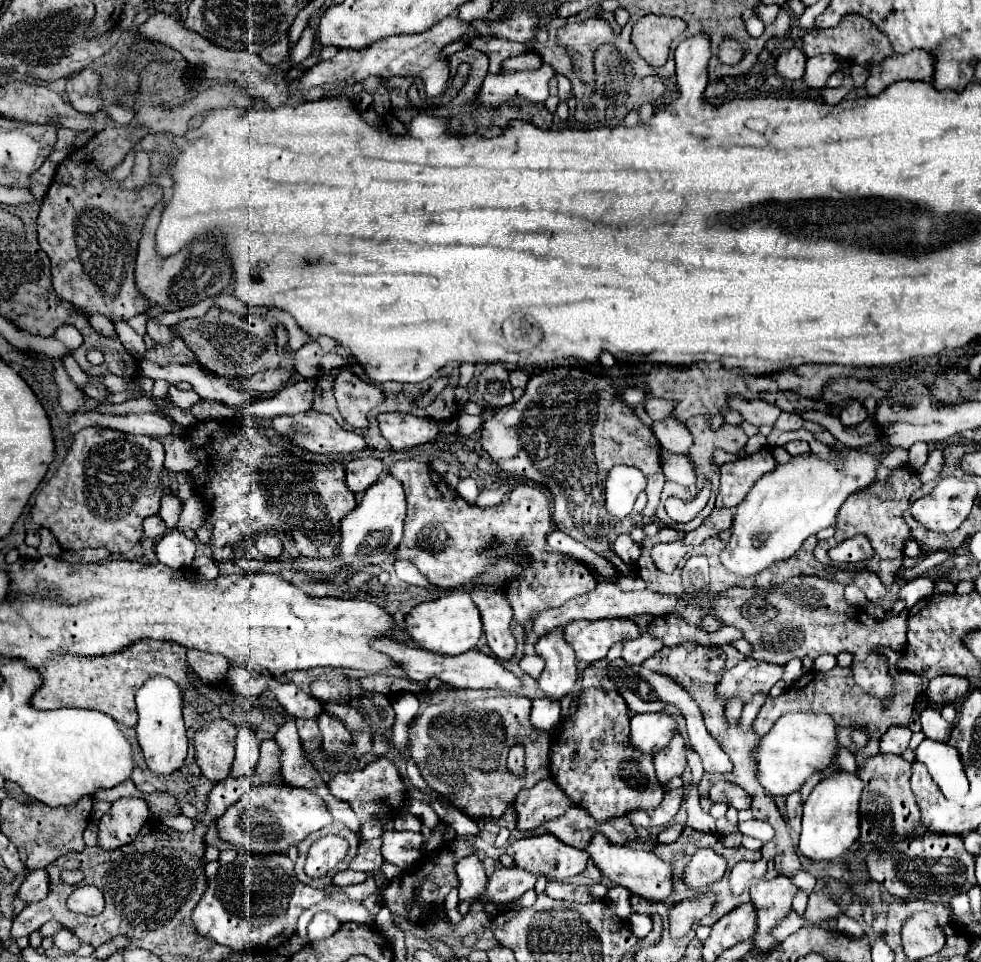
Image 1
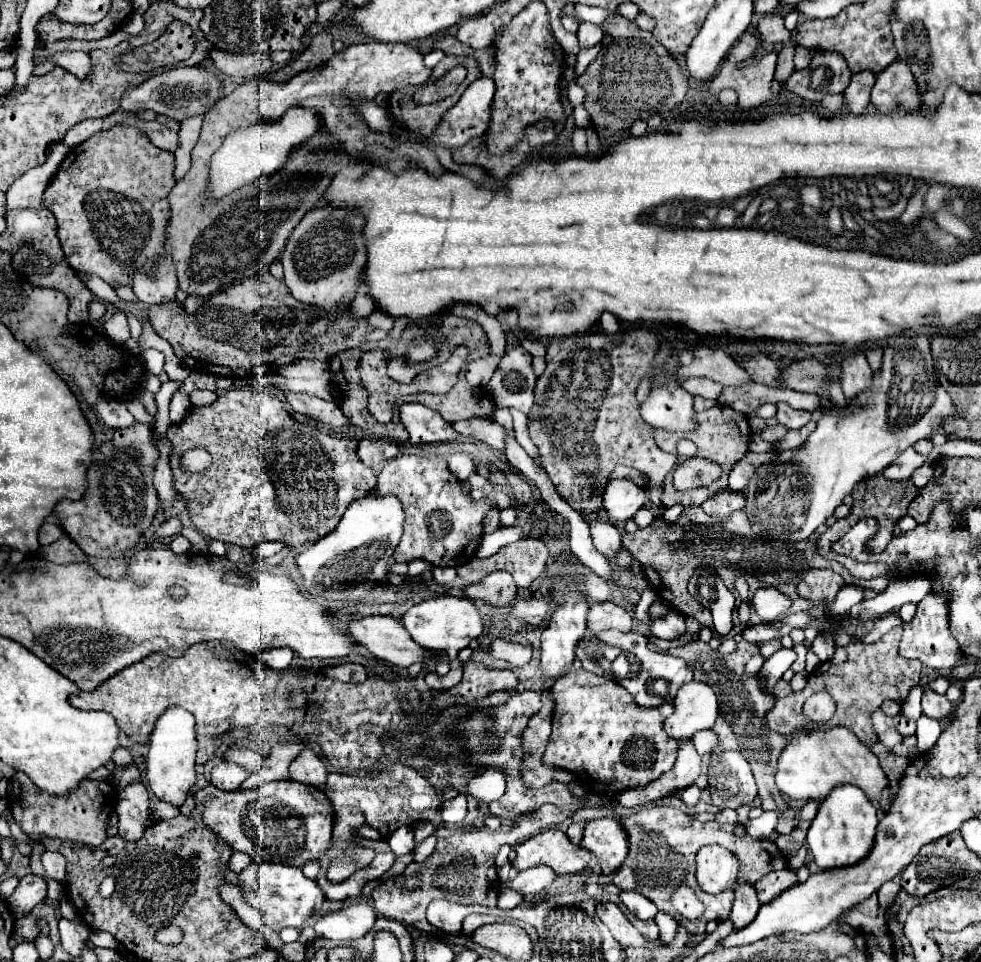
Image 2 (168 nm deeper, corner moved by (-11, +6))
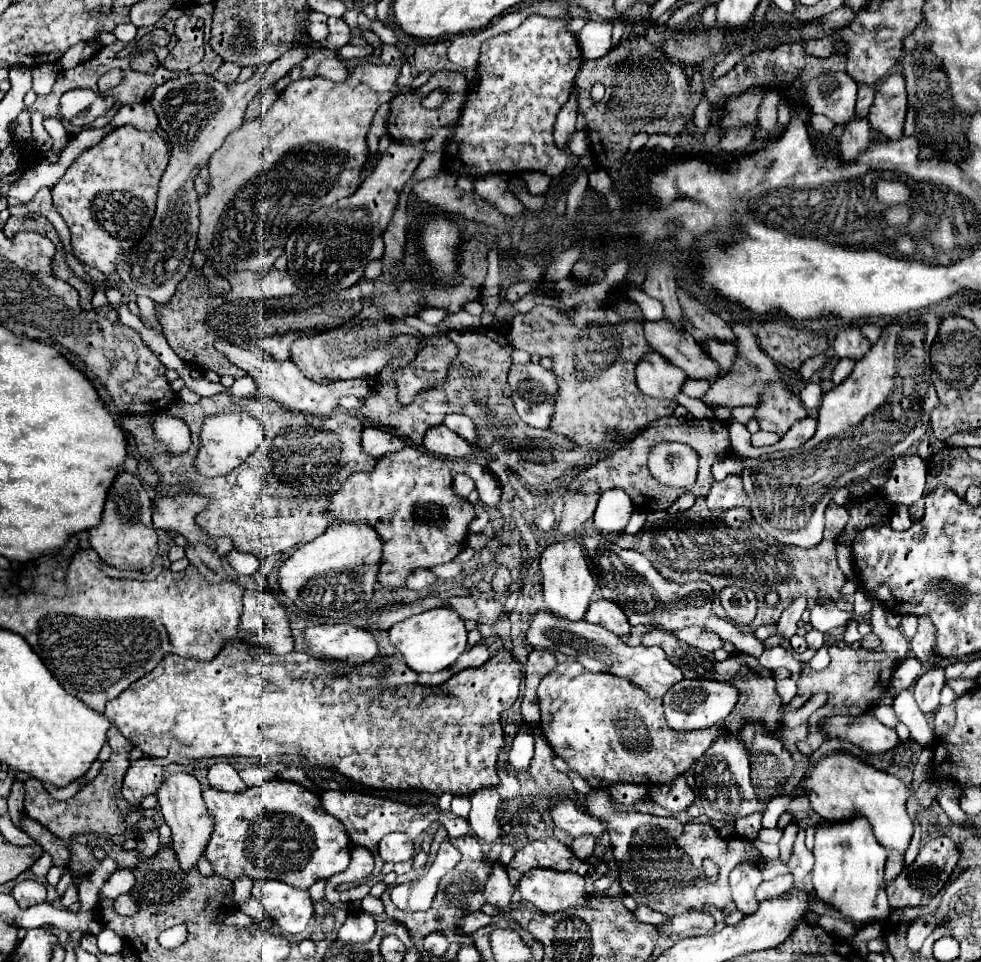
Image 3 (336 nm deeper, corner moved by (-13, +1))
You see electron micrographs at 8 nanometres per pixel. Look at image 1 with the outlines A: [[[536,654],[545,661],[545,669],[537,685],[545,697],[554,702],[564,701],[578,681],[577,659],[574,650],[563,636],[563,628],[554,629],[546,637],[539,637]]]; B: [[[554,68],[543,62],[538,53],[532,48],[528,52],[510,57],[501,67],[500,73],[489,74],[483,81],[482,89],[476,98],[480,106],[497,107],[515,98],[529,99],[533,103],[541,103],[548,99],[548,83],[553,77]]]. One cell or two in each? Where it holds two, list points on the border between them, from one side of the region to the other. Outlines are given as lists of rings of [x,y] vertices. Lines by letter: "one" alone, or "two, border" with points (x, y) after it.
A: one
B: two, border (543, 63), (537, 68), (515, 71), (504, 70), (501, 72)

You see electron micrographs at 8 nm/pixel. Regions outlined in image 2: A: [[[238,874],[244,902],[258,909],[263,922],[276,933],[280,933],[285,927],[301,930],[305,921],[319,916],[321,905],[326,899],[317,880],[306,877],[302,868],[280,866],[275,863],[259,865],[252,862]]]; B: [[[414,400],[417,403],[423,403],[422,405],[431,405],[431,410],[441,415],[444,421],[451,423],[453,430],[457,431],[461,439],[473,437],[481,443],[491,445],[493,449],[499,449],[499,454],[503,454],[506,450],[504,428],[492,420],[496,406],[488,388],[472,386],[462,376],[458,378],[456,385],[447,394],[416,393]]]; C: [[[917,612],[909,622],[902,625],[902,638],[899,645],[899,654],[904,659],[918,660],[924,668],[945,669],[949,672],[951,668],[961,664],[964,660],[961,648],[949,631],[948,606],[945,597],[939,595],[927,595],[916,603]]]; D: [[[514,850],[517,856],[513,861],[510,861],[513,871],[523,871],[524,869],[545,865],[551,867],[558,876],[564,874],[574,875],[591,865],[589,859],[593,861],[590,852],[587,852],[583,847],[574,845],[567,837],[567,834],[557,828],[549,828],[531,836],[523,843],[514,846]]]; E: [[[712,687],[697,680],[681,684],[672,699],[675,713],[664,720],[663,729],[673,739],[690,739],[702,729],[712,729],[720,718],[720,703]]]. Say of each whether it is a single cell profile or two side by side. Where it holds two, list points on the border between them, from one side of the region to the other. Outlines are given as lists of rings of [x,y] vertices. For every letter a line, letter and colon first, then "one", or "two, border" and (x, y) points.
A: one
B: two, border (491, 418), (464, 418), (451, 423)
C: one
D: one
E: one

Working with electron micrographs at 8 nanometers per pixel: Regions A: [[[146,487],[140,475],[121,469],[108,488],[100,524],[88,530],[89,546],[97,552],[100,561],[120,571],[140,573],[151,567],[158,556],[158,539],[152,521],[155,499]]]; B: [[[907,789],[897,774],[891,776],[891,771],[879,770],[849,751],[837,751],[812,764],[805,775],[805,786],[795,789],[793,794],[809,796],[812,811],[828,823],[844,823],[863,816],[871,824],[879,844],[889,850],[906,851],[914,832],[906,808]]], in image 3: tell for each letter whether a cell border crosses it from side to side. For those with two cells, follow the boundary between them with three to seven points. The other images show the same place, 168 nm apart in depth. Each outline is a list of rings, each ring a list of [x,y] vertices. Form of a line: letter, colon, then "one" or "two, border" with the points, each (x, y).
A: one
B: one

